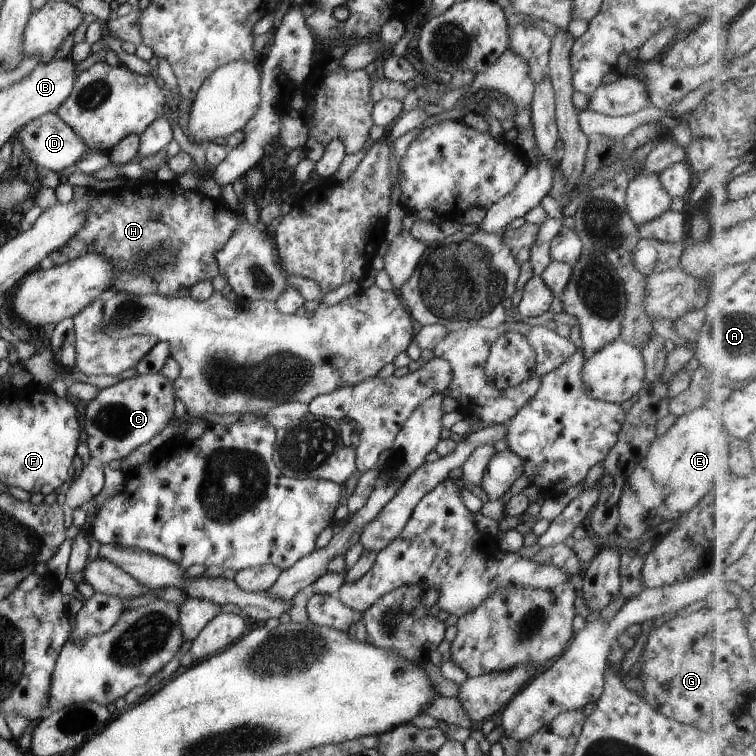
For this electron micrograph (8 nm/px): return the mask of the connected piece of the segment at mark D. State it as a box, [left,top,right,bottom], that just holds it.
[16,112,101,173]

